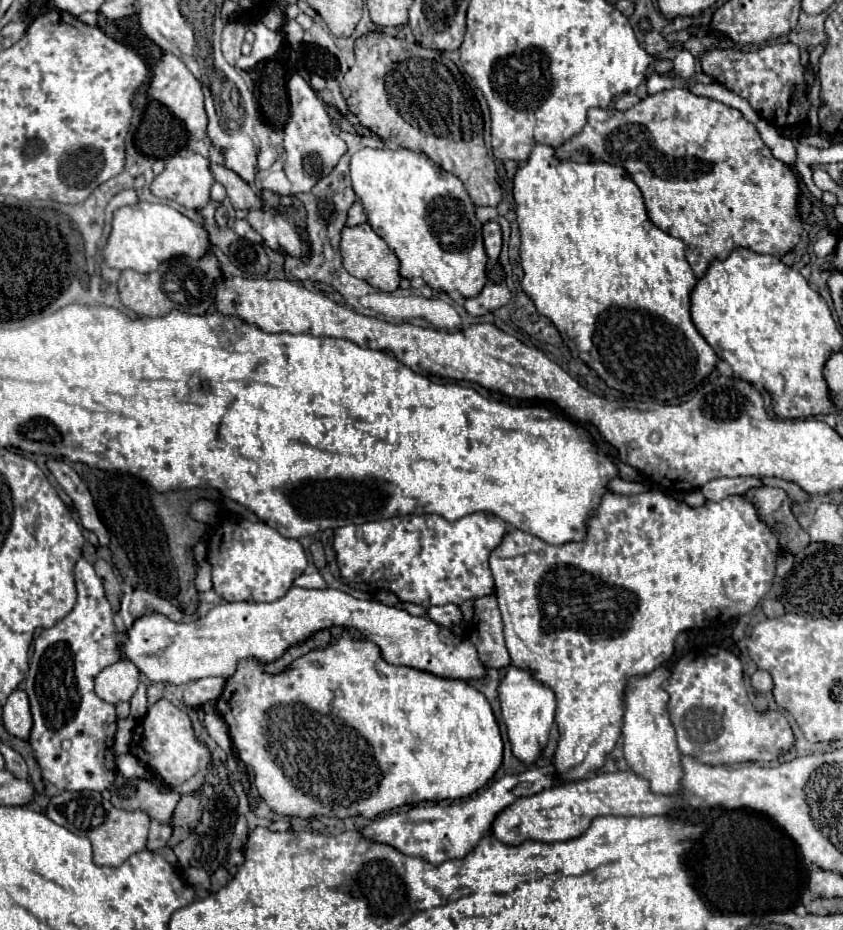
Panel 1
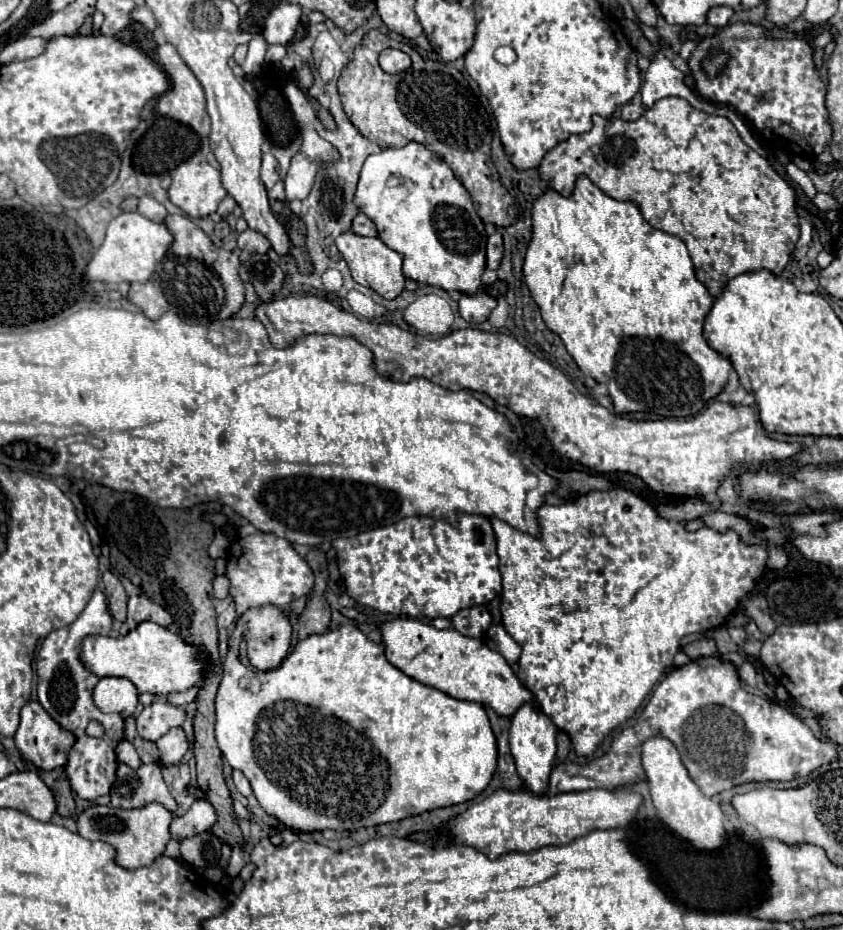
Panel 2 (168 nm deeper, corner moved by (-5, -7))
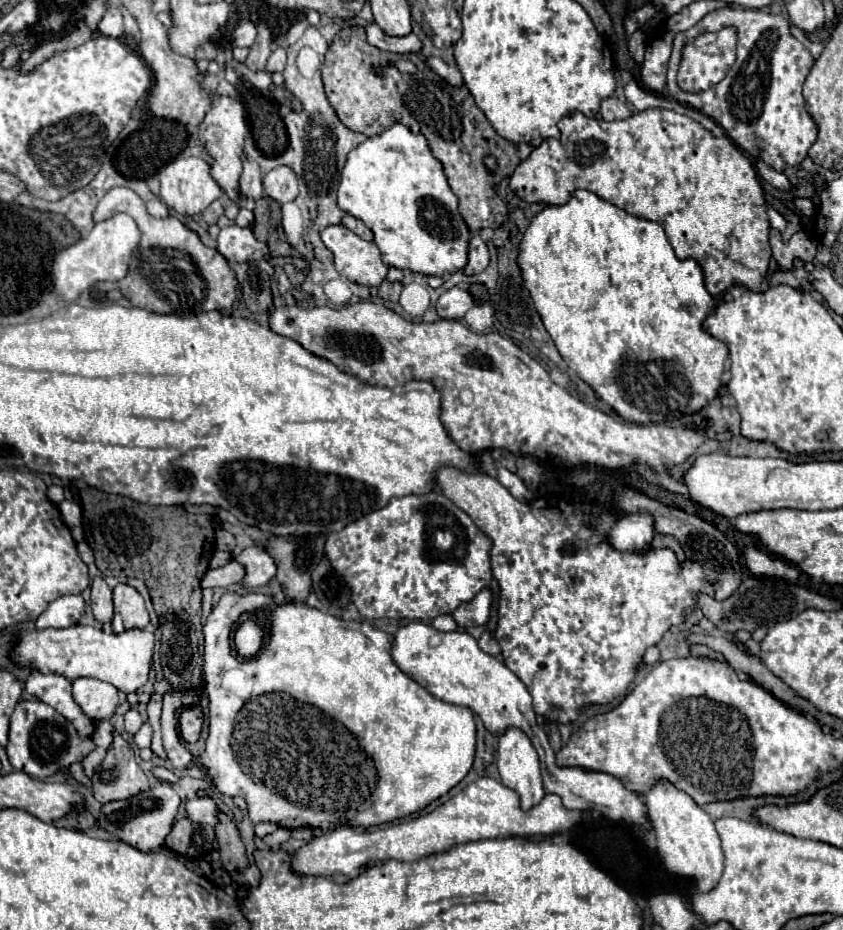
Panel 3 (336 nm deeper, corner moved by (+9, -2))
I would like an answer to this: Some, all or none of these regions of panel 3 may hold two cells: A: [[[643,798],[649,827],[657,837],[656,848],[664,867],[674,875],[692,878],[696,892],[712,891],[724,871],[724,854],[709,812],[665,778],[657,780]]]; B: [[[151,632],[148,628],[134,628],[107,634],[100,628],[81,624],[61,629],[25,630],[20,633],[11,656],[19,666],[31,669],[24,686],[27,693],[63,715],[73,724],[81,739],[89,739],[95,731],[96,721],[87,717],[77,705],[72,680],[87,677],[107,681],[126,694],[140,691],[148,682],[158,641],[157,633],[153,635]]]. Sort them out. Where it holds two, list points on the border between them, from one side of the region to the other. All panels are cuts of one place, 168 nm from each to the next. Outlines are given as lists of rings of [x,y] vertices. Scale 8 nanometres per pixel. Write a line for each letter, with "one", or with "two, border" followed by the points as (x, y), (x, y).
A: one
B: two, border (31, 670), (36, 668), (42, 672), (59, 672), (71, 680)

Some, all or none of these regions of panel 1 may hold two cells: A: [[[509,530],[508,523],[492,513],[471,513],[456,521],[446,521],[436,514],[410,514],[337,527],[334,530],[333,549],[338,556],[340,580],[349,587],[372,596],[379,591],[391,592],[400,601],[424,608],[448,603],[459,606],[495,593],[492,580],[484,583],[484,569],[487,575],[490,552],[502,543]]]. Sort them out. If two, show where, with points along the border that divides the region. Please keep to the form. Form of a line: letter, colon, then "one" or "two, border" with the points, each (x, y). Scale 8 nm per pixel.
A: one

